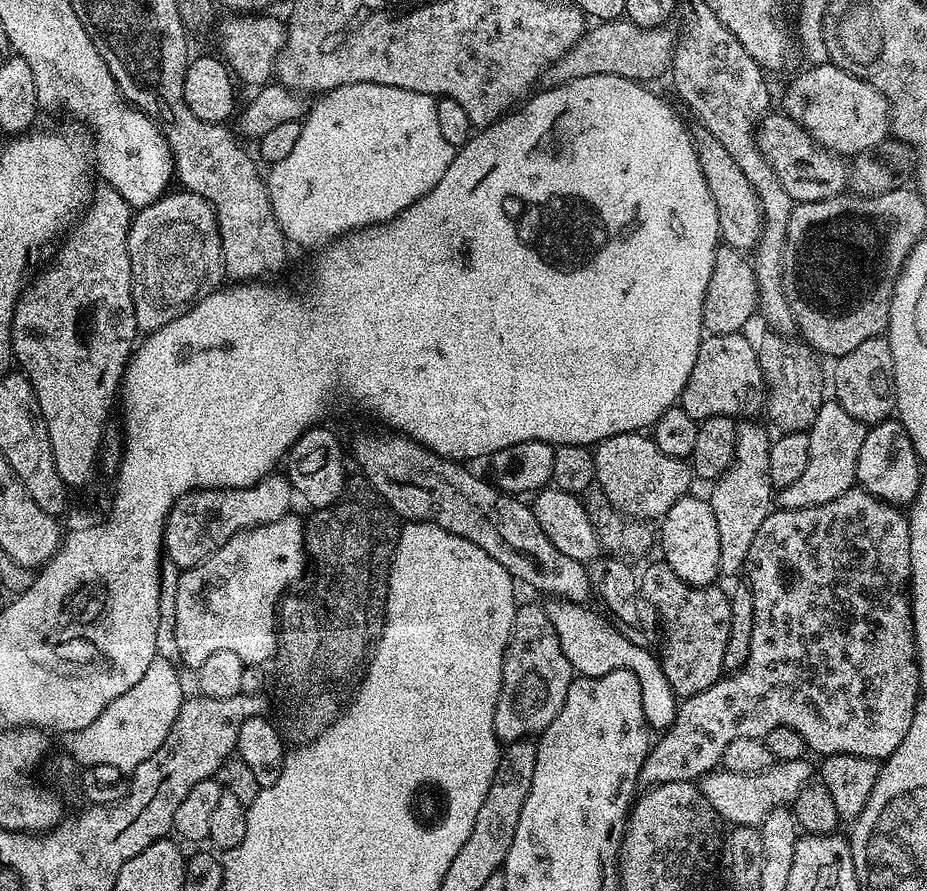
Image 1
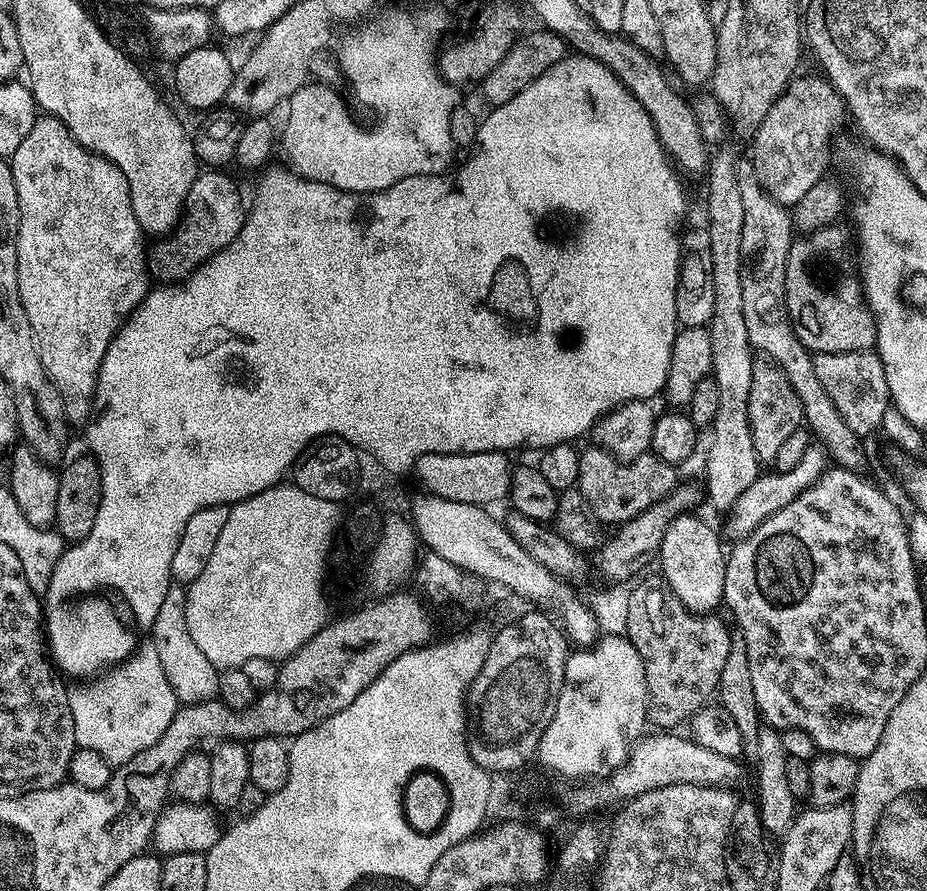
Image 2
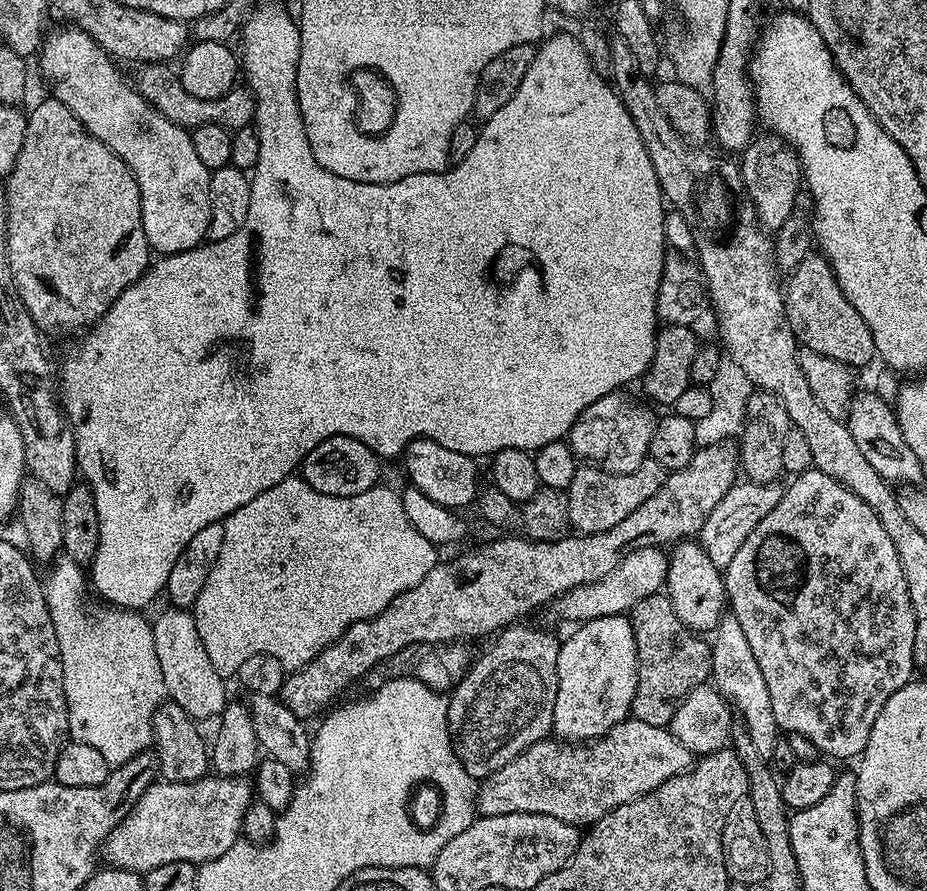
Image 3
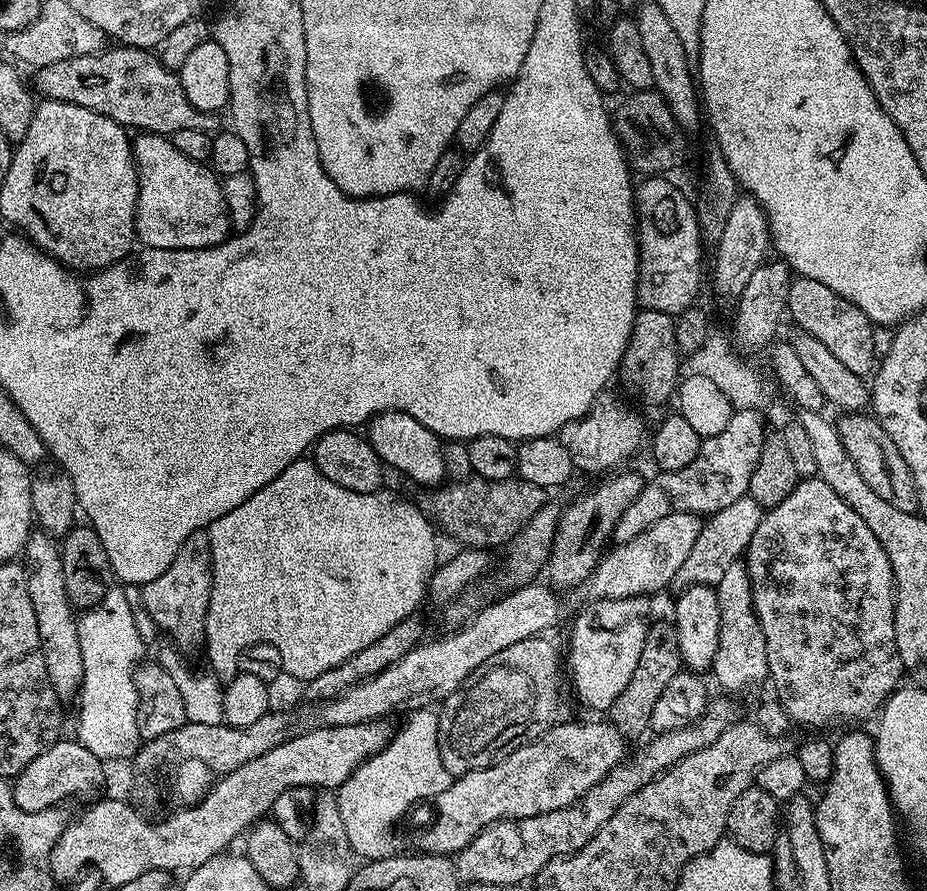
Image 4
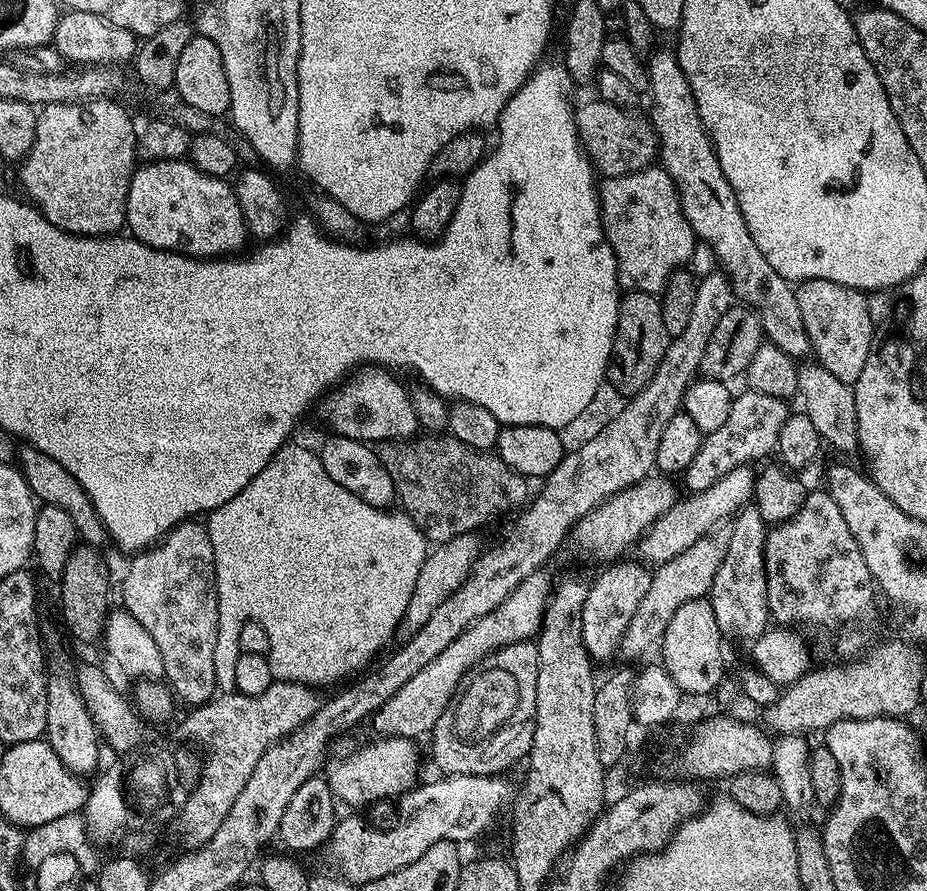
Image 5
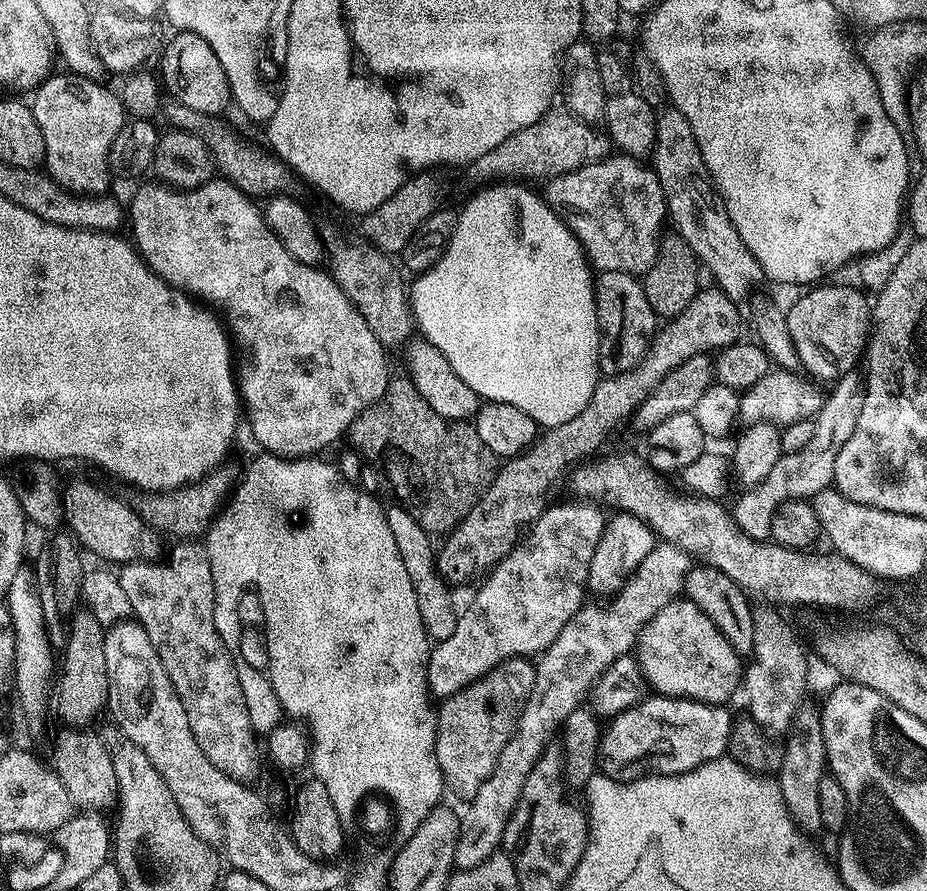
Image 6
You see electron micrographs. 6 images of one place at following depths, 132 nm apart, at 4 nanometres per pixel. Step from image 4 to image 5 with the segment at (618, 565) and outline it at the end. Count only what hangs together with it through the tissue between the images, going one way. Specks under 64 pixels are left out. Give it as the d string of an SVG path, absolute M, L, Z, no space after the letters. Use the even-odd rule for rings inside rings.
M748 466L735 468L730 470L730 474L711 484L706 491L685 495L685 500L684 497L677 499L676 504L670 510L666 510L666 514L662 514L662 518L658 518L658 522L654 522L654 526L650 526L640 537L639 559L652 566L670 562L670 558L678 558L682 550L690 550L690 546L694 546L698 538L702 538L708 532L715 532L725 522L731 521L740 509L753 499L757 473L752 471Z

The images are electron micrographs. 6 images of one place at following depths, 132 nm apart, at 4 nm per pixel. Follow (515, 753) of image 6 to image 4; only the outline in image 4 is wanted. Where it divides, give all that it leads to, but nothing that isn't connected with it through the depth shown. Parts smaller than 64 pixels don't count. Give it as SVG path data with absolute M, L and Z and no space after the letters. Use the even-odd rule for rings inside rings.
M750 495L738 498L738 502L730 502L722 510L712 513L703 521L698 542L694 542L694 550L690 550L690 558L682 562L675 583L680 586L690 584L706 584L715 586L722 582L726 570L737 563L745 555L750 538L754 538L754 530L758 530L758 522L763 518L765 509Z

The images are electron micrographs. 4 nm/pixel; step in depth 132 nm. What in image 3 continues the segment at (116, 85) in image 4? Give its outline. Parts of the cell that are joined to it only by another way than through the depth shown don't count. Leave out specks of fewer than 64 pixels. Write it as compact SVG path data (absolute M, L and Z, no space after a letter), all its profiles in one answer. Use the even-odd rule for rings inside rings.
M167 63L146 64L139 69L135 83L140 93L150 101L170 122L180 128L194 129L207 124L217 124L229 130L247 128L253 123L256 115L256 102L251 92L244 86L233 86L222 98L194 98L186 86L182 86L179 75L172 72Z

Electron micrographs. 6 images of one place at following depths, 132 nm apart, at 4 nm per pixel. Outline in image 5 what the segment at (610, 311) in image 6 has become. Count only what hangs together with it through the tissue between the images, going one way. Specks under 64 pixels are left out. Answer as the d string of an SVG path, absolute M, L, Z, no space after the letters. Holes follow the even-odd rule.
M629 291L620 302L607 383L612 383L624 398L637 396L648 385L650 378L654 378L668 349L669 339L666 322L662 322L662 306L659 299L650 292Z

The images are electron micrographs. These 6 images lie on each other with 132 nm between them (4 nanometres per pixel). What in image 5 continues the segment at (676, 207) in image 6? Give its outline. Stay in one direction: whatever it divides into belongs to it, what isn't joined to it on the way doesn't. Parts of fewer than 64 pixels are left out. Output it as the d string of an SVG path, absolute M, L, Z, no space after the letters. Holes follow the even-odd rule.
M671 47L659 48L646 60L648 92L652 96L650 119L660 139L659 163L668 171L678 190L680 205L697 241L704 241L713 248L717 265L731 280L735 299L759 314L767 343L778 346L790 357L804 358L800 356L812 352L812 343L802 323L802 310L798 310L796 288L782 278L782 274L766 262L766 254L754 246L736 192L730 182L726 182L726 174L722 174L718 154L698 114L690 82L686 82L686 74L682 74L680 59Z

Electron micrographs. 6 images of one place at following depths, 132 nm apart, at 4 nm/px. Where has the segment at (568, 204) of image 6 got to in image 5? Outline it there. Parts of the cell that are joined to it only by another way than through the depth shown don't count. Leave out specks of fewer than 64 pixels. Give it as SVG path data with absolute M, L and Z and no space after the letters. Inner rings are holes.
M662 166L625 176L607 177L599 185L604 238L616 255L616 274L625 289L663 293L668 280L689 263L697 243L680 205L680 195Z

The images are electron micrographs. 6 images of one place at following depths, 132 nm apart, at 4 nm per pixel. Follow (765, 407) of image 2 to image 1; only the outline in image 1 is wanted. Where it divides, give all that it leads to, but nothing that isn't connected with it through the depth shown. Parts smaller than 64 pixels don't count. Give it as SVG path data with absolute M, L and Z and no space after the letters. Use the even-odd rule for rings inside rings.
M771 330L765 333L756 344L756 353L768 392L767 423L773 429L780 428L776 430L781 433L803 432L811 428L826 399L826 372L820 369L821 357L795 335Z

